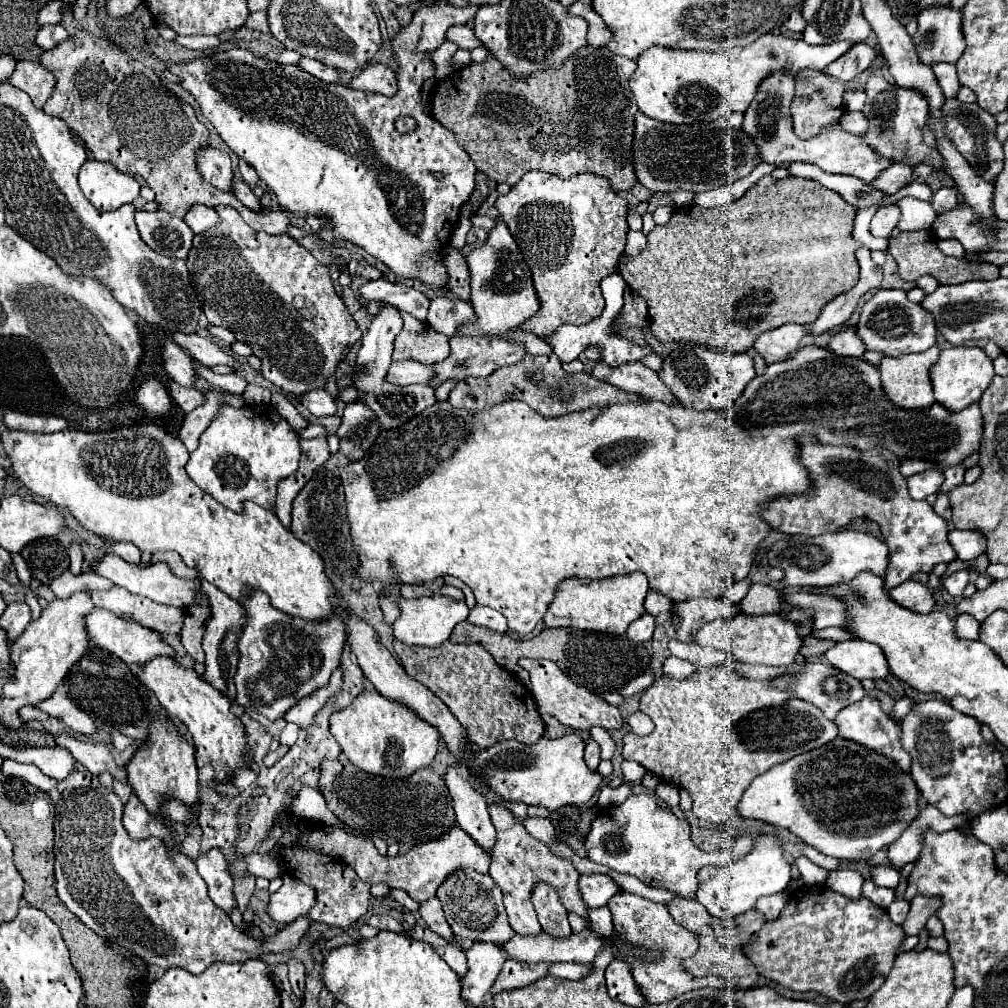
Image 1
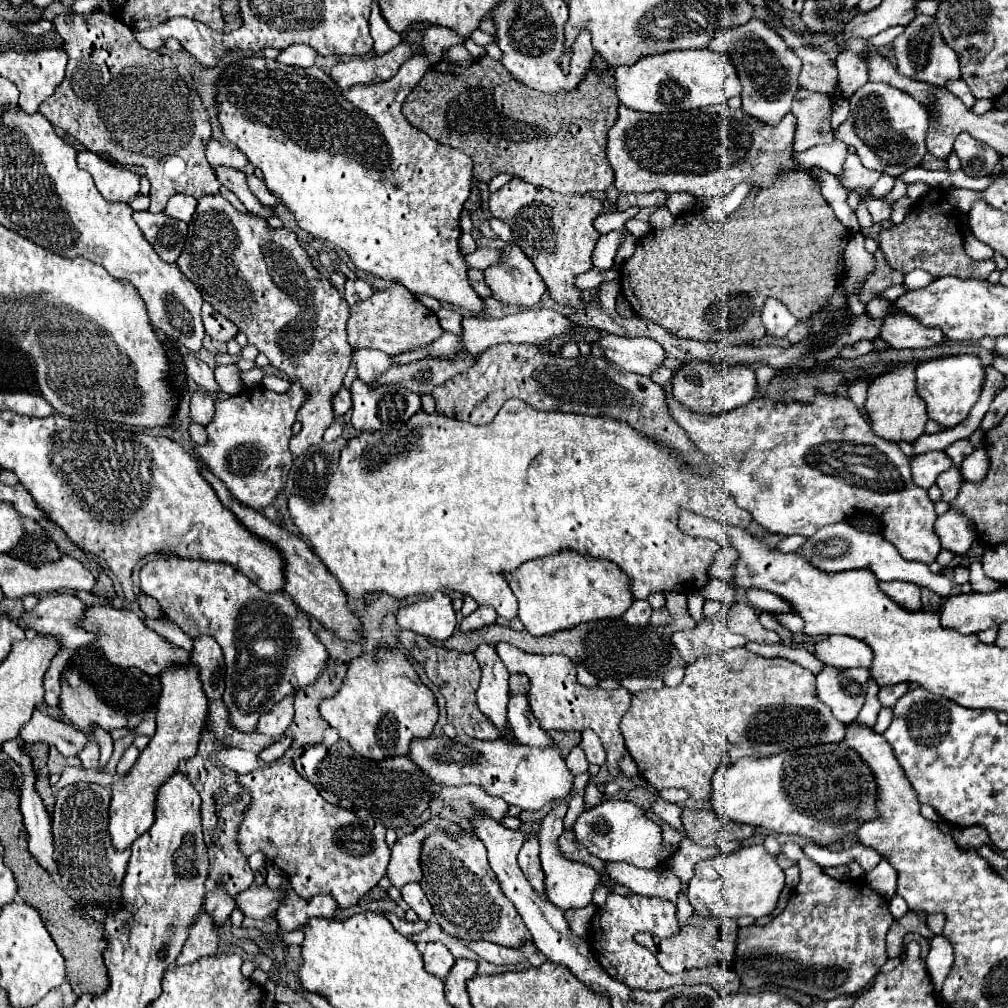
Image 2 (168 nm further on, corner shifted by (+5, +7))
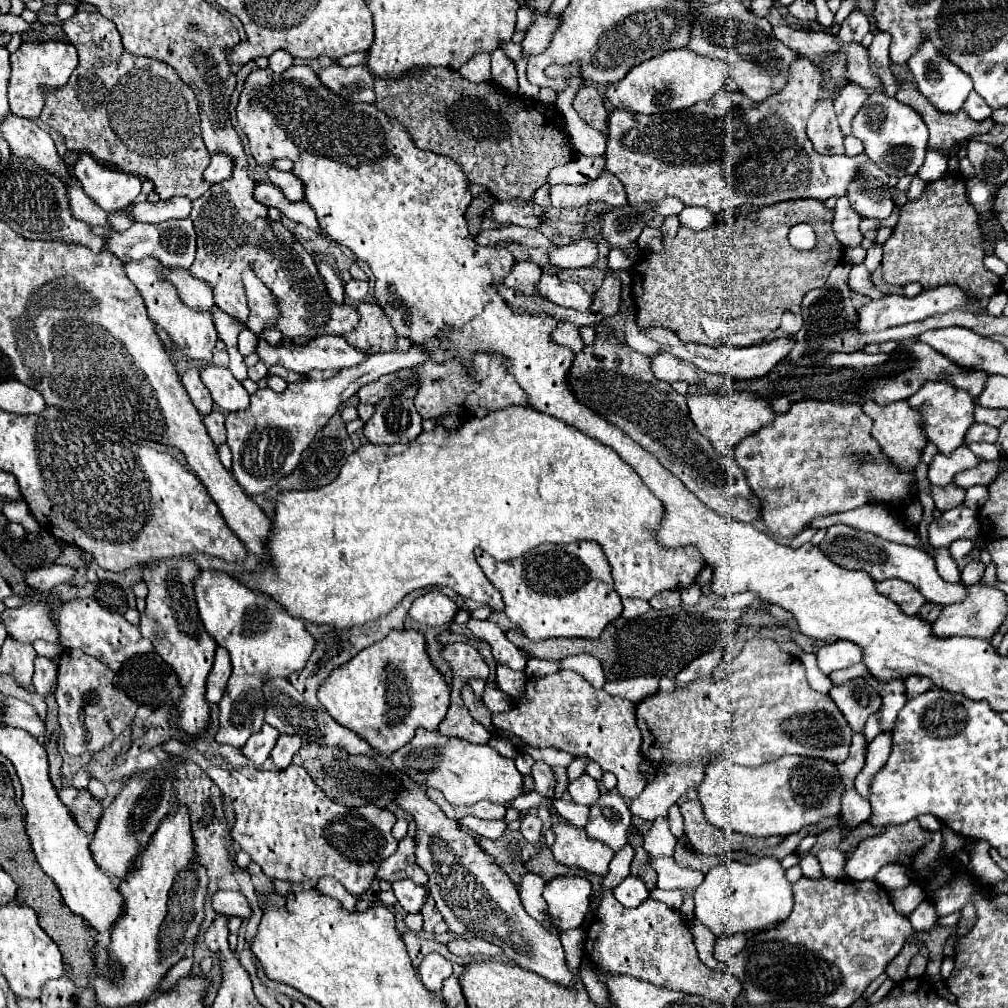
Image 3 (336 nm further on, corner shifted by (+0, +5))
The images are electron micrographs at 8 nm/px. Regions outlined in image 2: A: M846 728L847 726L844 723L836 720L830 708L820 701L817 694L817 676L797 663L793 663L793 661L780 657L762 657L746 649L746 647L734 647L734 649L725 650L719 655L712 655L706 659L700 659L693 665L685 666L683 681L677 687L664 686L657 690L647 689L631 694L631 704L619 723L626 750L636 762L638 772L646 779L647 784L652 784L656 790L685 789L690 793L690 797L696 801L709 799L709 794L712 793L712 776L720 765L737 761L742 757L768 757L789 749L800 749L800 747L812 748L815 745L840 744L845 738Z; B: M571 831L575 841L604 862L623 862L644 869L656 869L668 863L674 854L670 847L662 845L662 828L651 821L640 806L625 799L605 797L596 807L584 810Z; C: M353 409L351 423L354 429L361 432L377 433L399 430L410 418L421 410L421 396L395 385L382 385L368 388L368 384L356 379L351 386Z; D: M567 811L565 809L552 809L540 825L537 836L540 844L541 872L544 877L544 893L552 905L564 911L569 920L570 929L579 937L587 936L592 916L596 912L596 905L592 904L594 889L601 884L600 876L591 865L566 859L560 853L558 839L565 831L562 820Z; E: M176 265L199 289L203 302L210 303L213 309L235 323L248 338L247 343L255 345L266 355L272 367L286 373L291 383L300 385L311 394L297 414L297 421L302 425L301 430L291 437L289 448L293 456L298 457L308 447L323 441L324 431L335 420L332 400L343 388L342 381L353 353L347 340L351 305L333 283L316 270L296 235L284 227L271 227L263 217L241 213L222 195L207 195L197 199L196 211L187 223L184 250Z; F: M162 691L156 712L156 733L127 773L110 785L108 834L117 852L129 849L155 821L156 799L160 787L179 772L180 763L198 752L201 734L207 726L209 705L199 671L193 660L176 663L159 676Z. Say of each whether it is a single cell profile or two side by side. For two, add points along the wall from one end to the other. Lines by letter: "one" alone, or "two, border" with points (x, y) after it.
A: one
B: one
C: one
D: two, border (591, 903), (589, 902), (584, 906), (569, 908), (564, 911)
E: one
F: one

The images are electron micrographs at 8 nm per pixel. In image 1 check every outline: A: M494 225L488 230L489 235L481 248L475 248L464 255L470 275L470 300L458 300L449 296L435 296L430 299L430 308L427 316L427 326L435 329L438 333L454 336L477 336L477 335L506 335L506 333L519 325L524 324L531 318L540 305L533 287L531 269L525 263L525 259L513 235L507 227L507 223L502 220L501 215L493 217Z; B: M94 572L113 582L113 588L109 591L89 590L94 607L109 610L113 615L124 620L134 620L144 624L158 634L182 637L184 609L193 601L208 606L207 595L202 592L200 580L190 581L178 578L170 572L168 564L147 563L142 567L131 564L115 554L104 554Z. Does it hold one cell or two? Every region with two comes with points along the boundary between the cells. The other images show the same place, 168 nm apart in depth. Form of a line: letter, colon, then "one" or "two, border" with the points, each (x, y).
A: two, border (468, 301), (473, 310), (473, 317), (462, 322), (455, 330), (455, 333)
B: two, border (113, 585), (119, 585), (132, 593), (149, 597), (158, 603), (177, 606), (183, 609)

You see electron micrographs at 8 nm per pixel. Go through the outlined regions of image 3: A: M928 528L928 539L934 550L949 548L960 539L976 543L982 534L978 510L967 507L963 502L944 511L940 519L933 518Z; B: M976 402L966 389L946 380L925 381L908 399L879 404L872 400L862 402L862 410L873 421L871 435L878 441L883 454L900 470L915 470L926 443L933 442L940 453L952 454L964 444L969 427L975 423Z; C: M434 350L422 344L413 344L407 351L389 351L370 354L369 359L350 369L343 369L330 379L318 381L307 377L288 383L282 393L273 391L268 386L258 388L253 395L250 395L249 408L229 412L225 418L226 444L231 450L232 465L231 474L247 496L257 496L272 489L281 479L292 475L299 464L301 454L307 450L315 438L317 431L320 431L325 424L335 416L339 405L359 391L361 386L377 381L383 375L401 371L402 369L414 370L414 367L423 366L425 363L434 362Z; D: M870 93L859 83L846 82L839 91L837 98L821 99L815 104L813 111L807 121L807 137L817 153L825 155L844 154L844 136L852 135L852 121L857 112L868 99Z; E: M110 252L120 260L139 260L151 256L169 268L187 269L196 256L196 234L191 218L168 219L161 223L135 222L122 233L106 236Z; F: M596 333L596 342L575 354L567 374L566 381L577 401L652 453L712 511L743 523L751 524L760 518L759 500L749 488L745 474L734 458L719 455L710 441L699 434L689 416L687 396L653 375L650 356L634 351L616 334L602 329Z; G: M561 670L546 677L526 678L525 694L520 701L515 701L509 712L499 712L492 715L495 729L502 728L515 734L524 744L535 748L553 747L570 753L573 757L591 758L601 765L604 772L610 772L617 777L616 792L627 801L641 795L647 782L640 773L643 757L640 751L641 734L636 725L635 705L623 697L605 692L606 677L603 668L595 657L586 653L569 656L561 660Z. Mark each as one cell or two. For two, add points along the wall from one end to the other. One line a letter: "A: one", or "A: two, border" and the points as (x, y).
A: one
B: two, border (907, 399), (918, 412), (921, 429), (928, 440)
C: one
D: two, border (834, 100), (834, 113), (837, 117), (838, 127), (844, 135)
E: one
F: one
G: two, border (561, 670), (574, 670), (592, 686), (602, 689)

